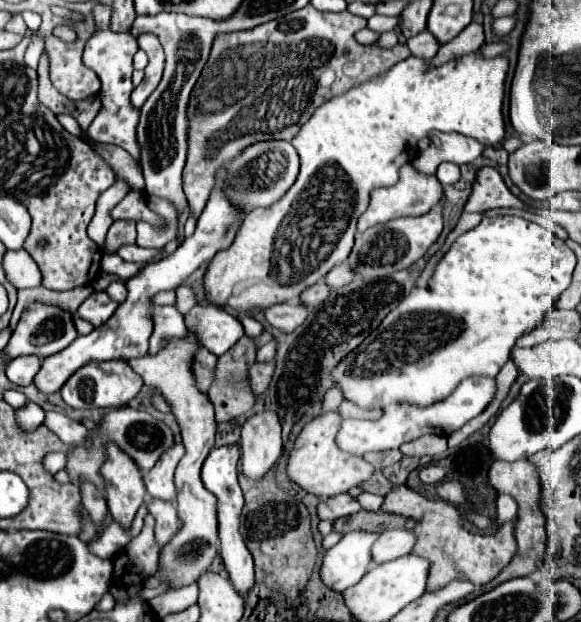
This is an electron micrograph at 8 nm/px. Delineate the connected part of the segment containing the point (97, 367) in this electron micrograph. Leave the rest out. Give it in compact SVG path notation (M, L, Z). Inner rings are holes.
M111 359L111 361L89 361L83 365L61 389L61 397L67 405L75 409L93 409L93 407L119 407L129 403L139 389L143 387L143 379L131 369L127 359Z

